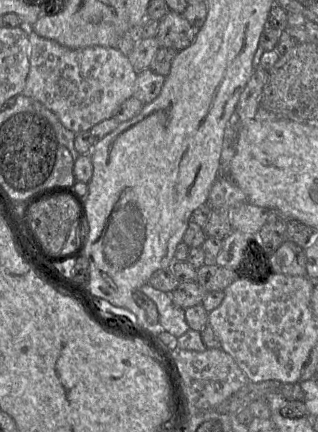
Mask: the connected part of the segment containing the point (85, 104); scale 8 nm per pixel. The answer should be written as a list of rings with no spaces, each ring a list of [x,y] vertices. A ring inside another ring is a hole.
[[[29,30],[29,73],[22,92],[57,115],[64,127],[72,132],[89,131],[99,122],[111,118],[115,110],[128,98],[133,96],[137,74],[128,57],[116,48],[91,46],[70,49],[56,41],[39,36]]]

